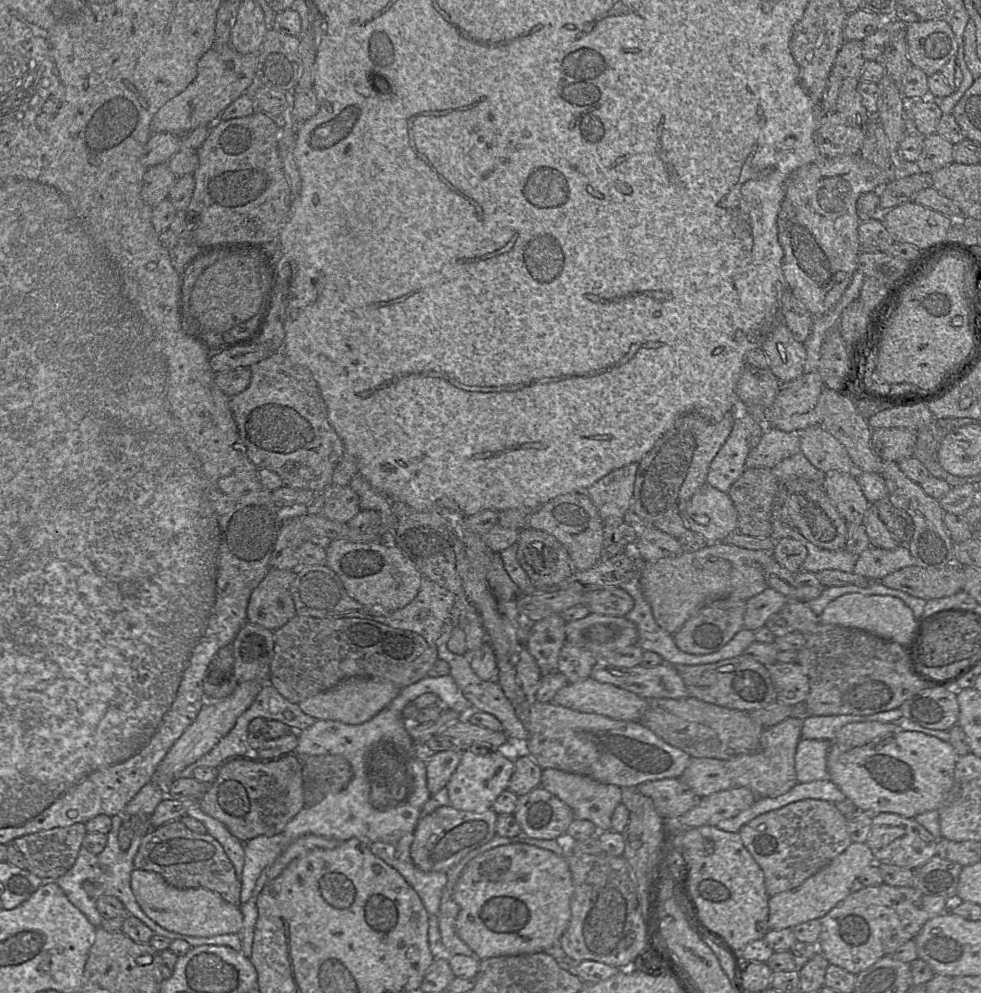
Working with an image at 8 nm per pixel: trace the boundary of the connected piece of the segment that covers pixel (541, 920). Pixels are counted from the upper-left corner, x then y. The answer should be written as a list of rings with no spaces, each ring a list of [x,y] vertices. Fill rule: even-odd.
[[[524,843],[495,847],[471,859],[455,885],[453,894],[458,906],[455,920],[457,935],[479,960],[544,952],[553,945],[560,945],[560,937],[571,918],[573,892],[574,885],[567,858]]]

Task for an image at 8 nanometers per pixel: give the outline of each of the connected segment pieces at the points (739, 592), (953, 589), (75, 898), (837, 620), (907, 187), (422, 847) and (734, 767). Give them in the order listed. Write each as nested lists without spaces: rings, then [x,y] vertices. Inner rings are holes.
[[[725,542],[709,543],[695,552],[683,552],[679,556],[662,558],[654,562],[641,562],[640,584],[656,623],[673,635],[690,617],[713,601],[724,598],[747,601],[764,591],[769,587],[766,569],[773,559],[772,551],[751,550]]]
[[[958,564],[944,568],[913,565],[886,575],[880,582],[888,588],[931,600],[951,596],[963,590],[964,572],[963,566]]]
[[[121,813],[112,816],[111,829],[107,833],[107,843],[103,851],[99,854],[92,854],[84,847],[81,847],[74,865],[63,876],[55,880],[57,885],[64,891],[70,903],[80,910],[94,927],[99,928],[101,927],[104,919],[97,911],[96,901],[102,895],[114,896],[123,903],[130,916],[134,916],[141,920],[153,931],[154,934],[160,936],[164,935],[172,939],[184,940],[191,947],[198,947],[202,945],[226,946],[240,952],[242,950],[242,942],[239,934],[224,934],[208,938],[186,936],[160,927],[143,912],[132,892],[130,881],[131,873],[135,869],[133,864],[134,857],[139,849],[142,838],[149,832],[150,825],[149,821],[145,820],[145,826],[136,832],[129,848],[127,850],[122,850],[118,842],[118,833],[122,822],[123,815]],[[85,881],[90,881],[95,885],[95,889],[92,893],[87,894],[83,889],[82,884]]]
[[[844,594],[832,600],[819,616],[819,623],[834,624],[869,632],[904,646],[911,635],[916,618],[901,599],[888,595]]]
[[[914,172],[898,176],[879,191],[879,207],[888,211],[906,202],[915,202],[920,191],[931,186],[931,173]]]
[[[441,806],[427,816],[421,817],[413,832],[410,859],[424,872],[447,872],[470,851],[489,842],[496,835],[498,814],[492,809],[483,812],[461,811]]]
[[[789,717],[772,727],[765,728],[756,752],[727,760],[726,769],[733,786],[747,787],[758,798],[775,798],[787,793],[799,783],[795,769],[795,755],[801,740],[804,719]]]

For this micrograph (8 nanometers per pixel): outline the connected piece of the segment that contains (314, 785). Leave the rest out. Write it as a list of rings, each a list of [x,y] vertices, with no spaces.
[[[342,755],[302,756],[303,790],[318,790],[323,795],[344,789],[353,776],[352,767]]]

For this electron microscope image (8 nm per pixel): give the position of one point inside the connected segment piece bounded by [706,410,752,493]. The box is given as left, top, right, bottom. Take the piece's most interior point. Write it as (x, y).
(728, 464)

